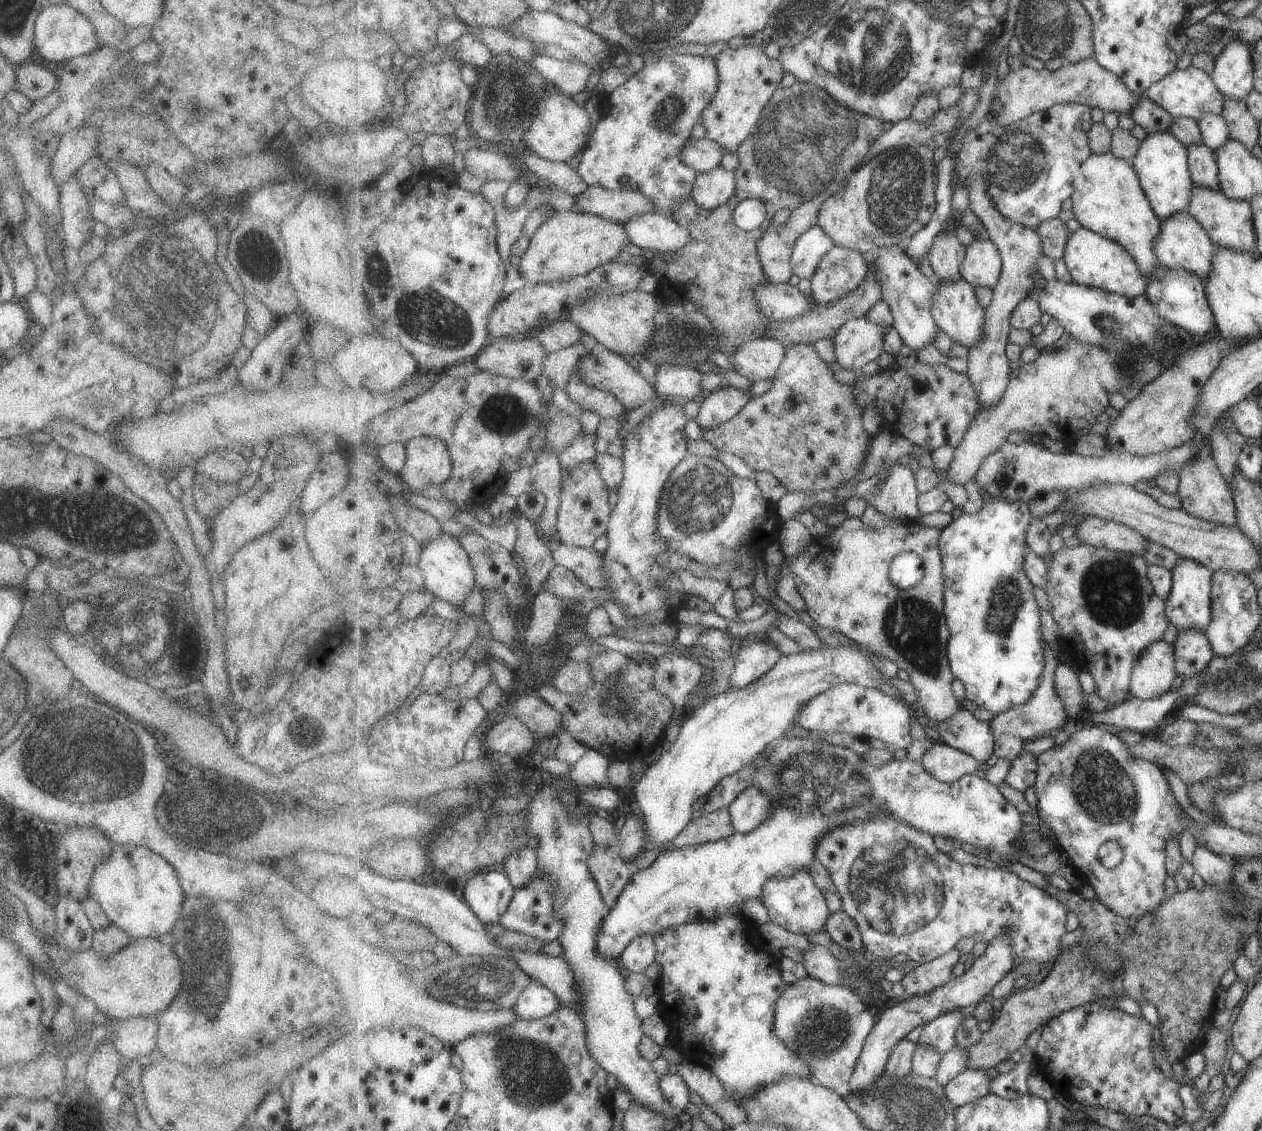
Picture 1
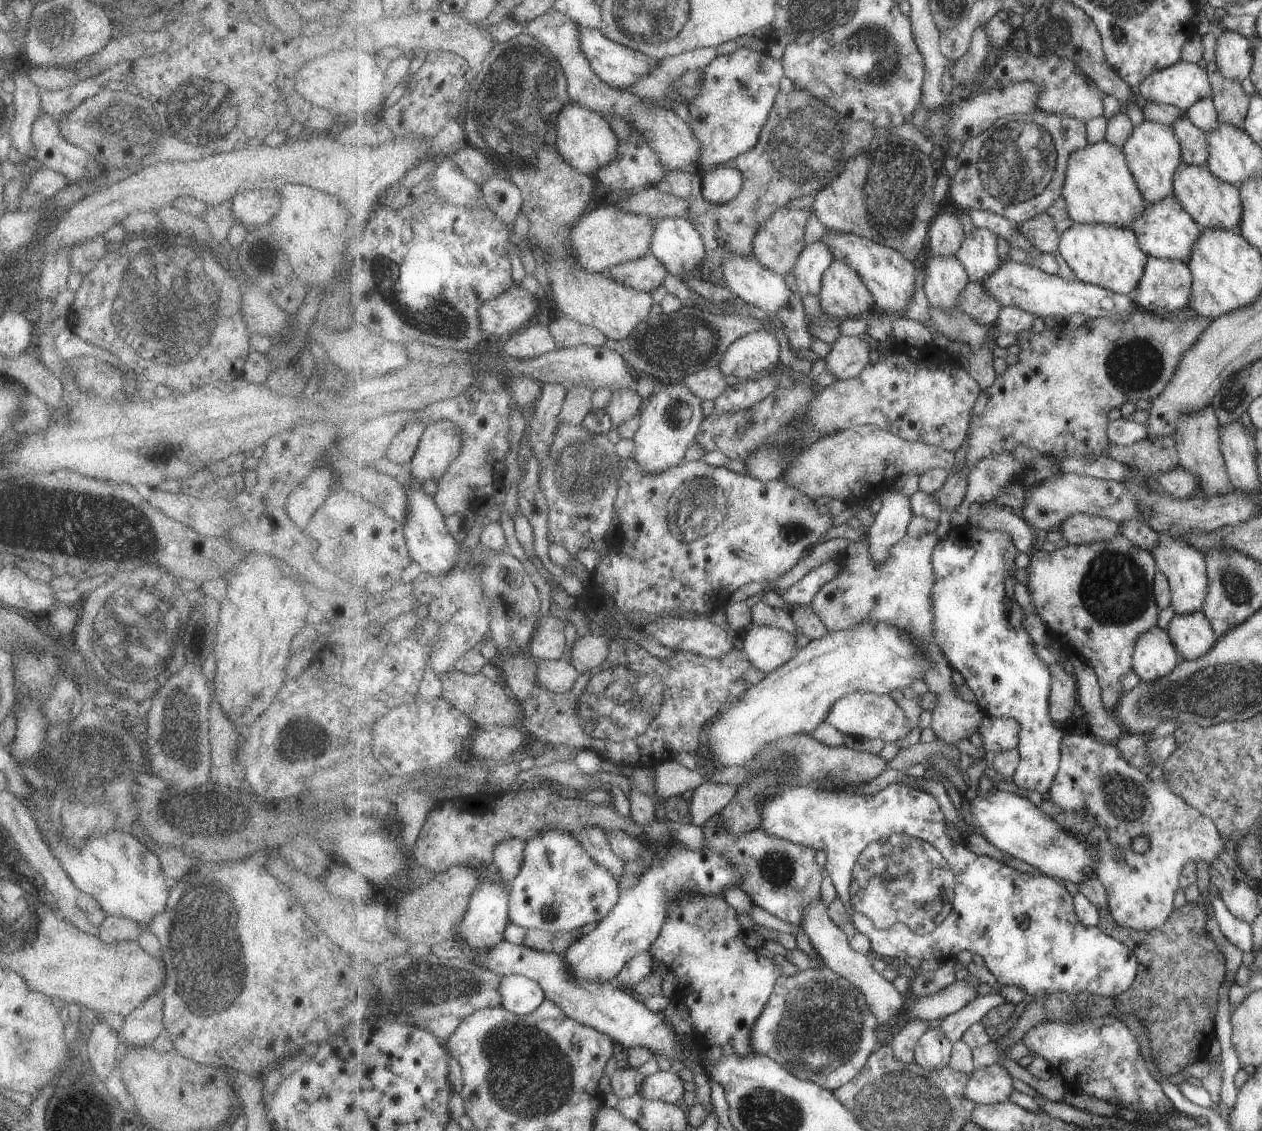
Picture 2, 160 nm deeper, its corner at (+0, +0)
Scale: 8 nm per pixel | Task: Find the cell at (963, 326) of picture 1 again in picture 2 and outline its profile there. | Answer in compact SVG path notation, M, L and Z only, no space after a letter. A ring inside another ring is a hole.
M929 256L926 262L925 289L927 290L932 307L953 309L962 294L962 290L970 284L971 276L966 265L958 257Z

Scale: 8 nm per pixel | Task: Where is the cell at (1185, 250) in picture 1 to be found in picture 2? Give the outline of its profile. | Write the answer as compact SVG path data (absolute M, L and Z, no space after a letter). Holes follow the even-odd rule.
M1168 195L1165 199L1154 203L1136 220L1133 228L1146 254L1161 259L1180 259L1184 262L1187 262L1192 255L1193 248L1196 247L1197 240L1204 230L1175 195Z

